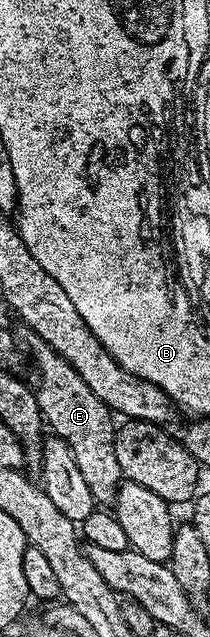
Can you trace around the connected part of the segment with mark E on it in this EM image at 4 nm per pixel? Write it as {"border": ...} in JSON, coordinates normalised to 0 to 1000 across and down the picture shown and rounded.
{"border":[[[90,509],[76,535],[124,546],[133,559],[162,565],[162,579],[181,584],[171,615],[200,647],[200,659],[229,669],[233,678],[281,686],[343,708],[343,721],[362,721],[362,733],[381,733],[381,746],[400,758],[438,771],[452,788],[486,796],[538,794],[562,765],[590,750],[552,721],[548,650],[448,619],[438,608],[381,595],[362,576],[324,570],[262,548],[229,545],[171,520],[152,520],[114,509]]]}

